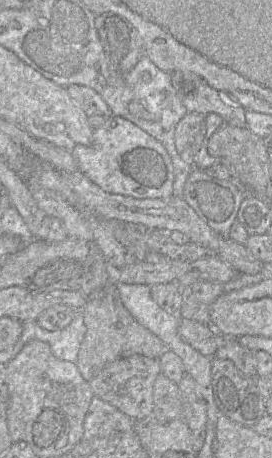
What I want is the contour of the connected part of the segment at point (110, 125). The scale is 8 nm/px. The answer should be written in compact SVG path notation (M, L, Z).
M121 116L106 117L103 124L93 130L91 145L76 145L71 154L78 170L107 193L136 199L173 195L174 167L167 150L154 137Z

